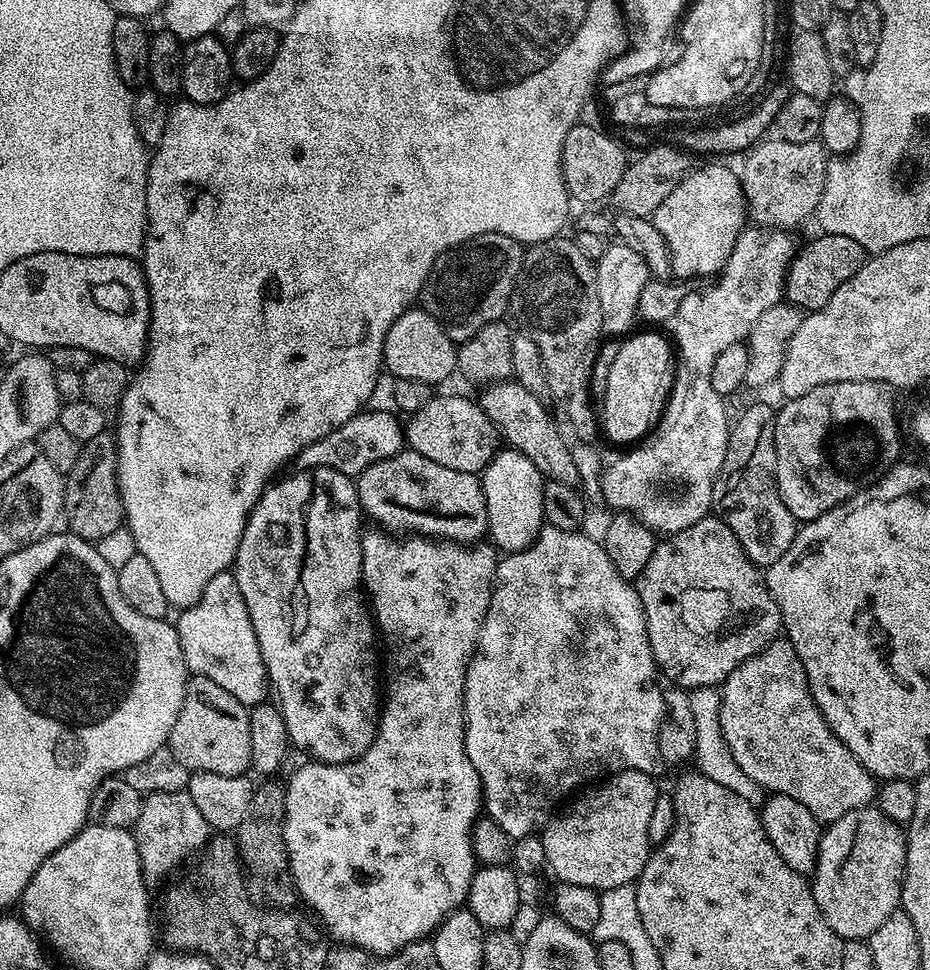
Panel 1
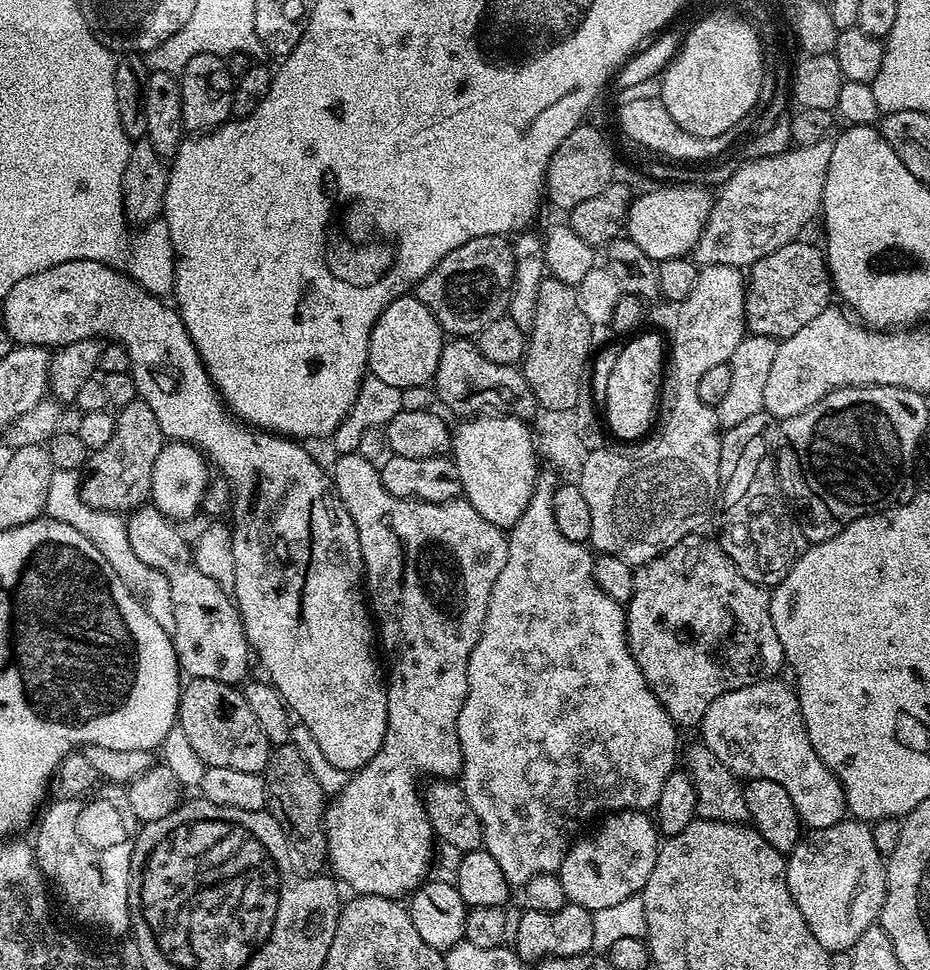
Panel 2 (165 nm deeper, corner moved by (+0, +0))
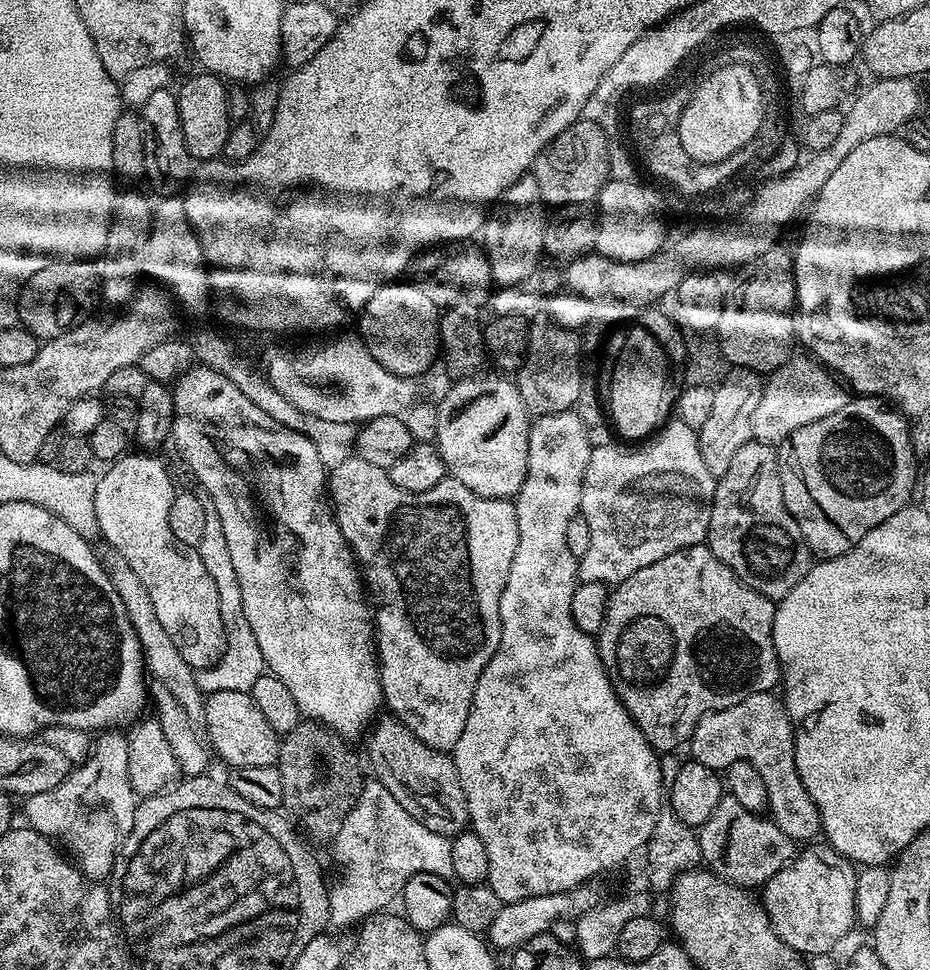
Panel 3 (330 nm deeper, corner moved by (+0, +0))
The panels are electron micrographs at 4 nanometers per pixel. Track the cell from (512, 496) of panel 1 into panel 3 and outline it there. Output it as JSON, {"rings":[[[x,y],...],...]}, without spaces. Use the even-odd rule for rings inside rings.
{"rings":[[[496,370],[484,371],[457,379],[456,385],[438,400],[438,434],[434,443],[442,454],[445,469],[455,480],[462,482],[462,486],[474,490],[474,494],[479,496],[512,498],[526,478],[530,413],[522,402],[522,394],[516,389],[515,379]]]}

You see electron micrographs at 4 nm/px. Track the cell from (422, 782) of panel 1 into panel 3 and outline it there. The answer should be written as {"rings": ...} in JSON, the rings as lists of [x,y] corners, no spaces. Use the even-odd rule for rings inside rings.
{"rings":[[[355,454],[348,456],[346,462],[342,462],[337,468],[331,469],[326,480],[326,488],[330,493],[330,504],[334,509],[336,521],[340,523],[342,534],[348,539],[348,545],[352,547],[352,554],[362,569],[363,583],[374,601],[374,631],[380,662],[380,691],[383,703],[386,708],[388,704],[387,711],[397,720],[402,721],[422,742],[426,742],[432,748],[451,750],[456,747],[458,738],[466,726],[466,718],[470,714],[478,678],[490,662],[490,658],[494,658],[500,645],[502,634],[500,599],[502,590],[506,586],[506,578],[510,574],[510,562],[514,562],[514,552],[518,550],[516,505],[508,498],[474,494],[474,490],[462,486],[462,482],[455,480],[451,474],[445,475],[444,480],[438,482],[438,486],[433,486],[430,490],[421,492],[398,490],[398,486],[390,482],[387,468],[374,466],[374,462],[366,462],[361,456]]]}

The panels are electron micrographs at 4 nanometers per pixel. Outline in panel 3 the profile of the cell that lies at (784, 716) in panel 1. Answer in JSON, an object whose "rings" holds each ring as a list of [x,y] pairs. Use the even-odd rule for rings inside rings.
{"rings":[[[752,692],[742,698],[742,702],[732,703],[717,712],[709,712],[700,719],[698,726],[692,731],[690,756],[691,759],[702,762],[702,766],[717,770],[727,770],[739,760],[758,766],[758,774],[766,778],[767,811],[770,819],[790,839],[812,842],[822,832],[820,815],[818,806],[814,806],[814,798],[810,798],[806,786],[802,786],[802,778],[798,778],[794,762],[795,737],[796,731],[792,728],[792,720],[784,708],[783,699],[772,692]]]}

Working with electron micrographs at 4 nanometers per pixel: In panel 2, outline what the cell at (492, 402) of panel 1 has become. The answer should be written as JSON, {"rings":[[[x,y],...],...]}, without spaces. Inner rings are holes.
{"rings":[[[452,338],[445,343],[442,358],[438,358],[438,370],[434,377],[434,392],[439,403],[441,400],[450,411],[457,412],[460,418],[471,418],[485,414],[507,414],[528,422],[538,412],[534,390],[530,390],[523,371],[514,364],[490,362],[490,358],[486,358],[486,354],[482,354],[475,343],[468,338]]]}

